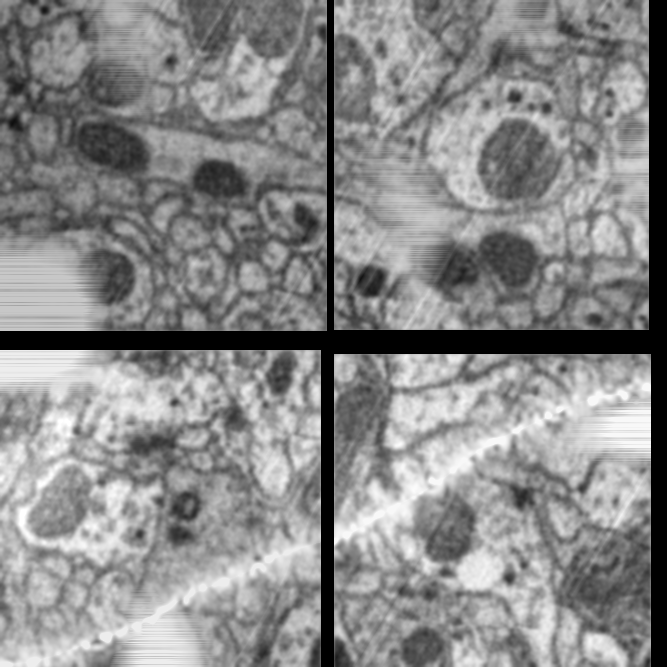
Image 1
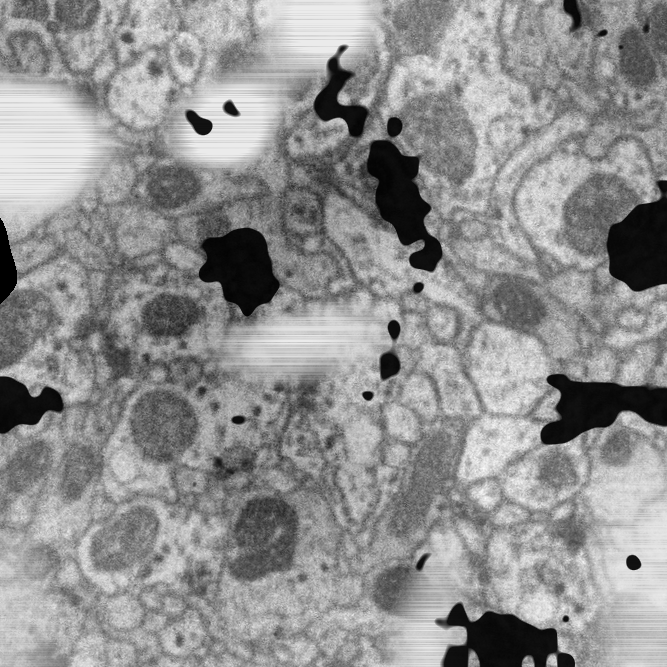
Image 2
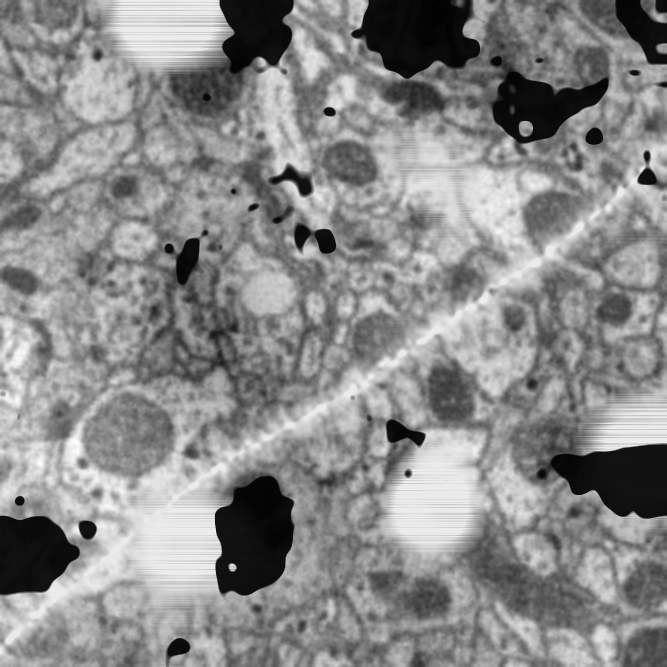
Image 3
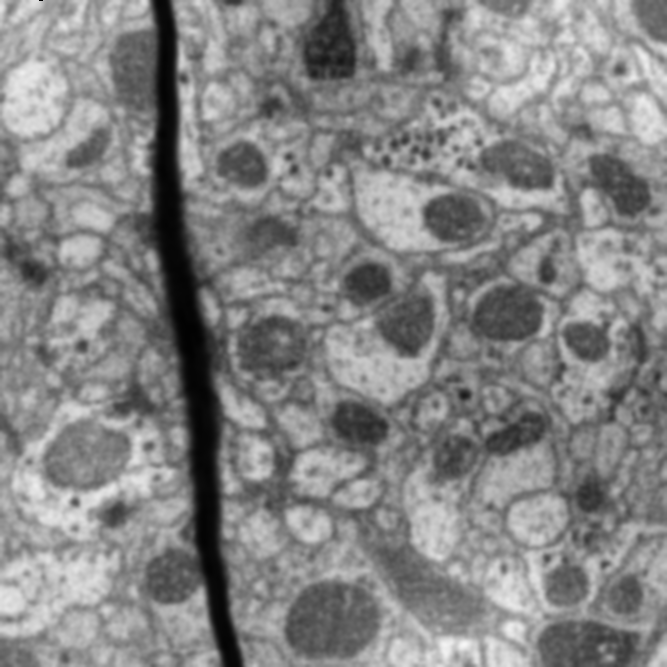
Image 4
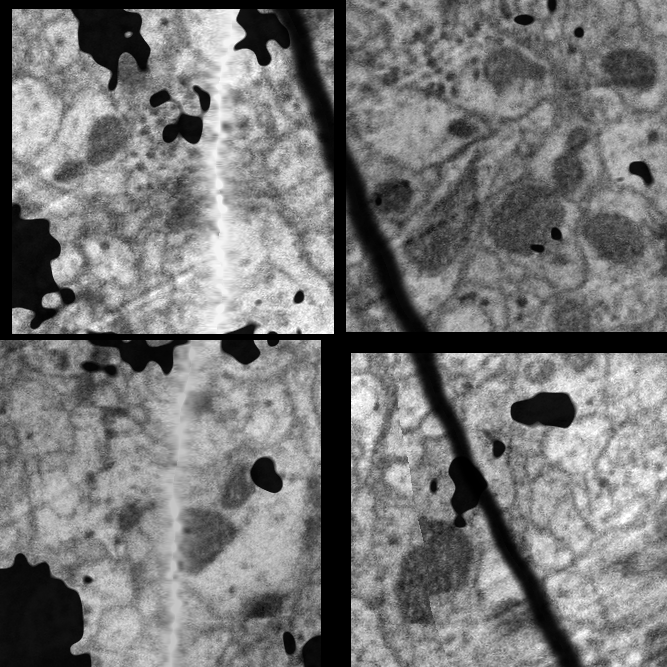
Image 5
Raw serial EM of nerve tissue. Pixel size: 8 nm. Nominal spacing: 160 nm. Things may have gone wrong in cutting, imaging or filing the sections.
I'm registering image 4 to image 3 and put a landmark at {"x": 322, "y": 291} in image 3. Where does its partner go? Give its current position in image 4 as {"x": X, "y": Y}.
{"x": 208, "y": 302}

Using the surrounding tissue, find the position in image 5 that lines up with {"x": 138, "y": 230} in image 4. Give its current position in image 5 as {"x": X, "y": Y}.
{"x": 142, "y": 234}

